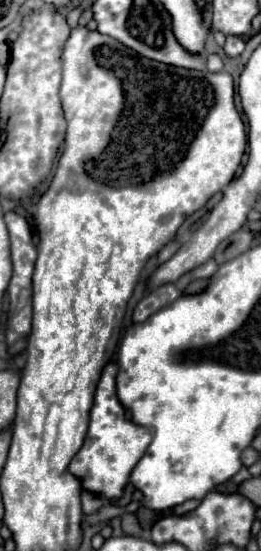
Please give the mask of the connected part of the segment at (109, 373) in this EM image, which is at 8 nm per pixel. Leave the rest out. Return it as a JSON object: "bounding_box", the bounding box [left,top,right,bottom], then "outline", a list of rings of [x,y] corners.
{"bounding_box":[69,362,151,498],"outline":[[[109,362],[103,368],[95,392],[95,404],[91,408],[91,420],[85,442],[69,464],[71,474],[75,474],[81,480],[83,488],[93,494],[103,494],[103,498],[119,498],[123,494],[123,488],[129,480],[133,466],[141,460],[151,442],[151,434],[147,428],[127,420],[125,410],[115,392],[115,376],[117,376],[117,364]]]}

